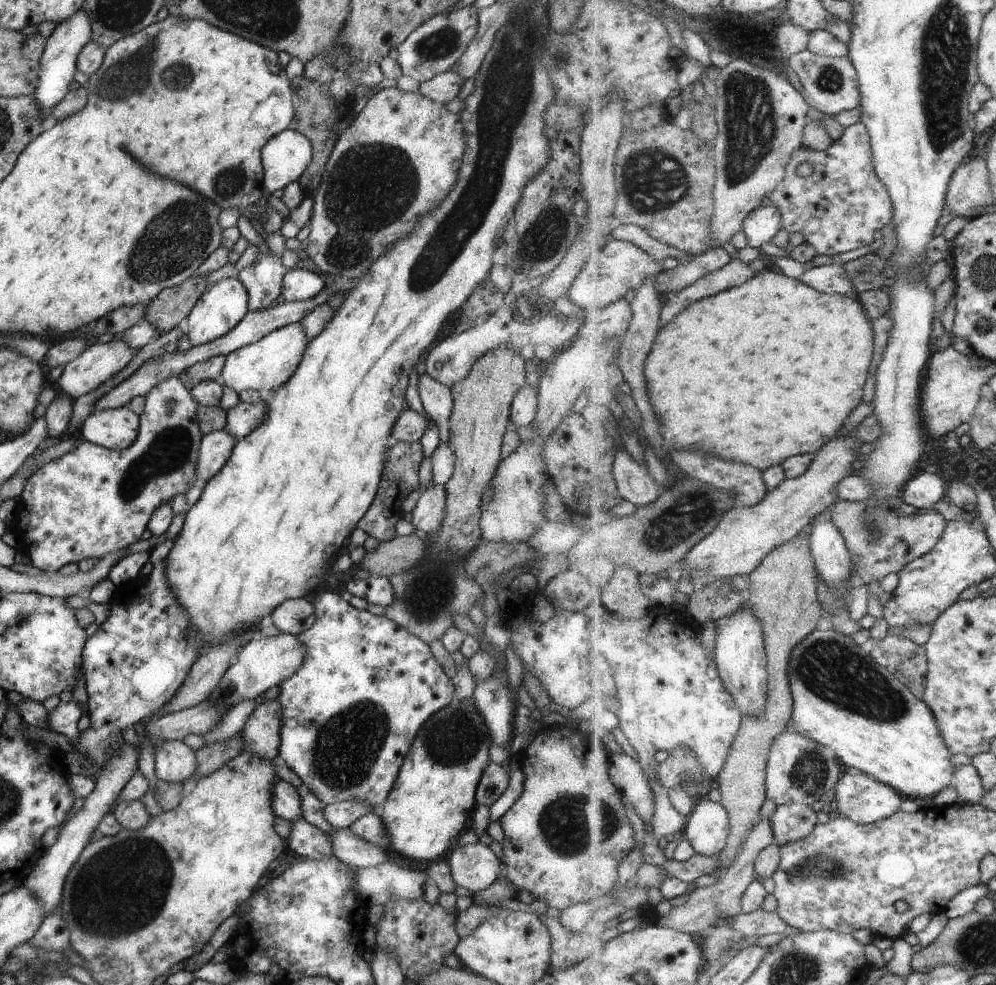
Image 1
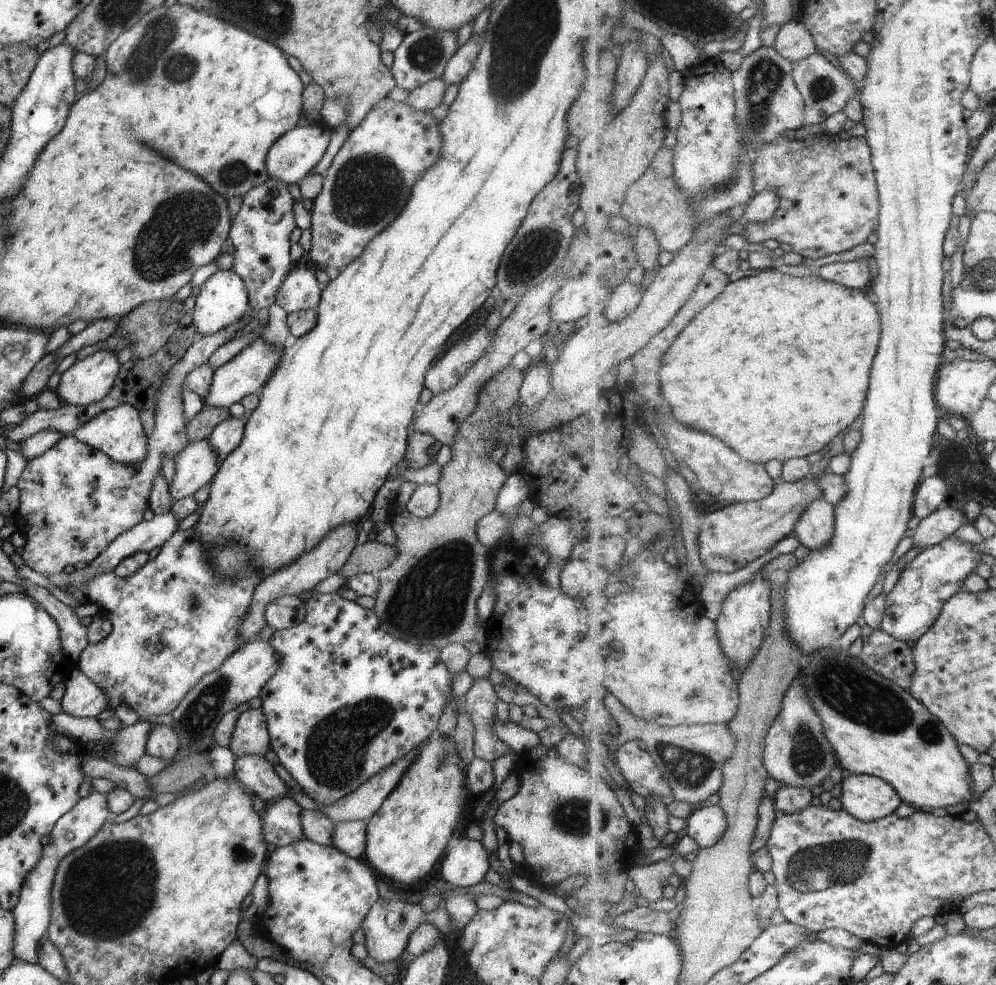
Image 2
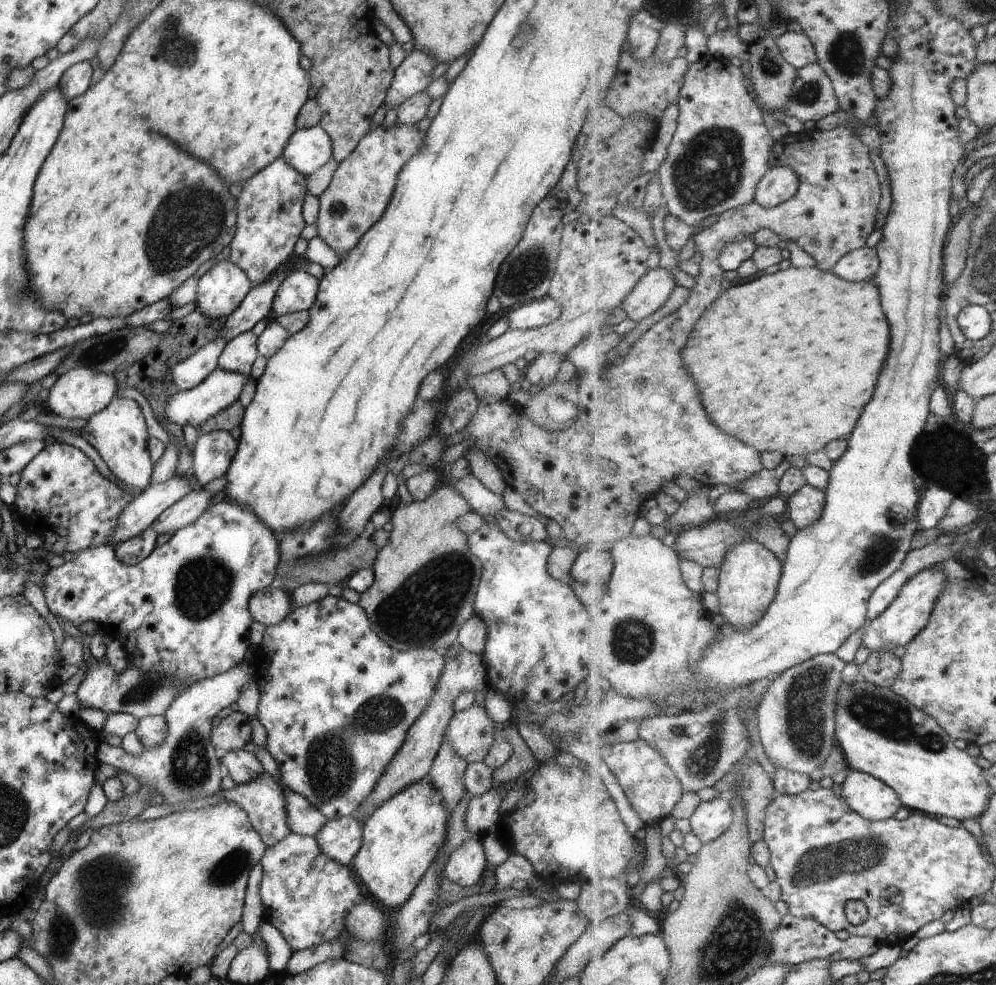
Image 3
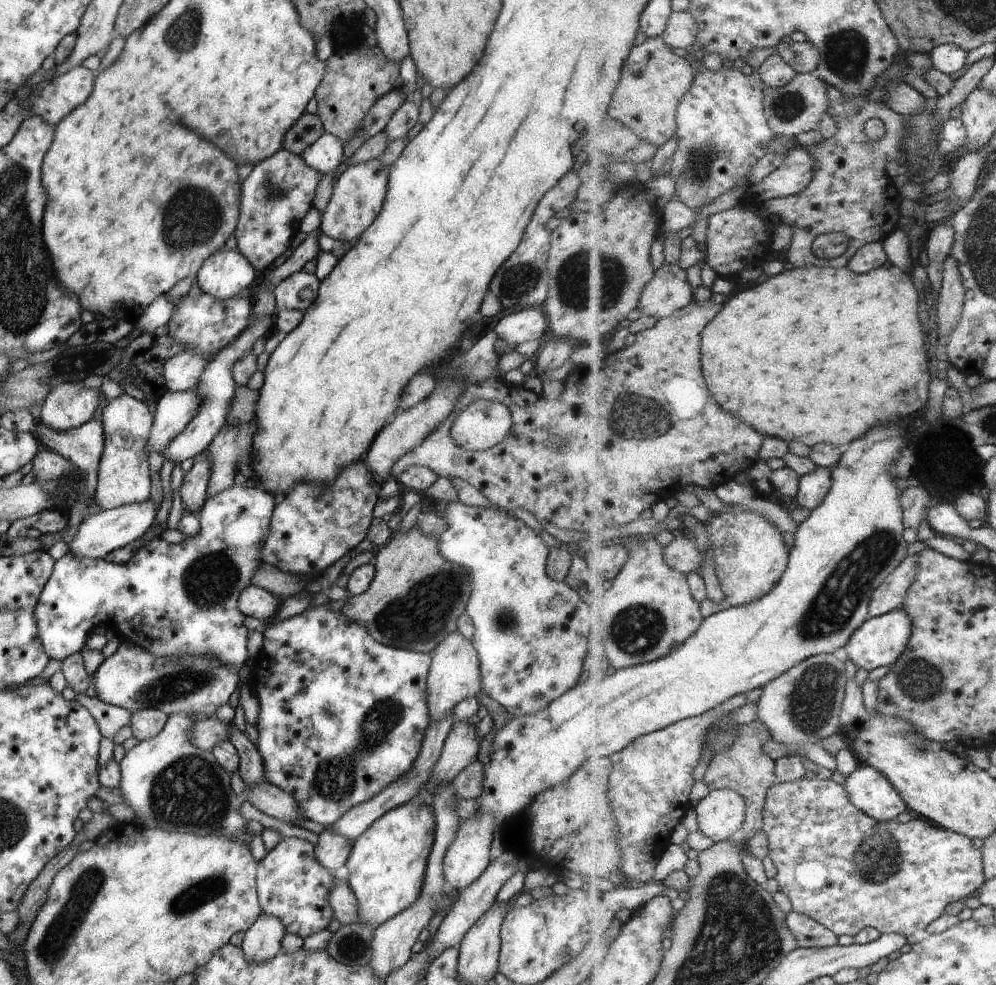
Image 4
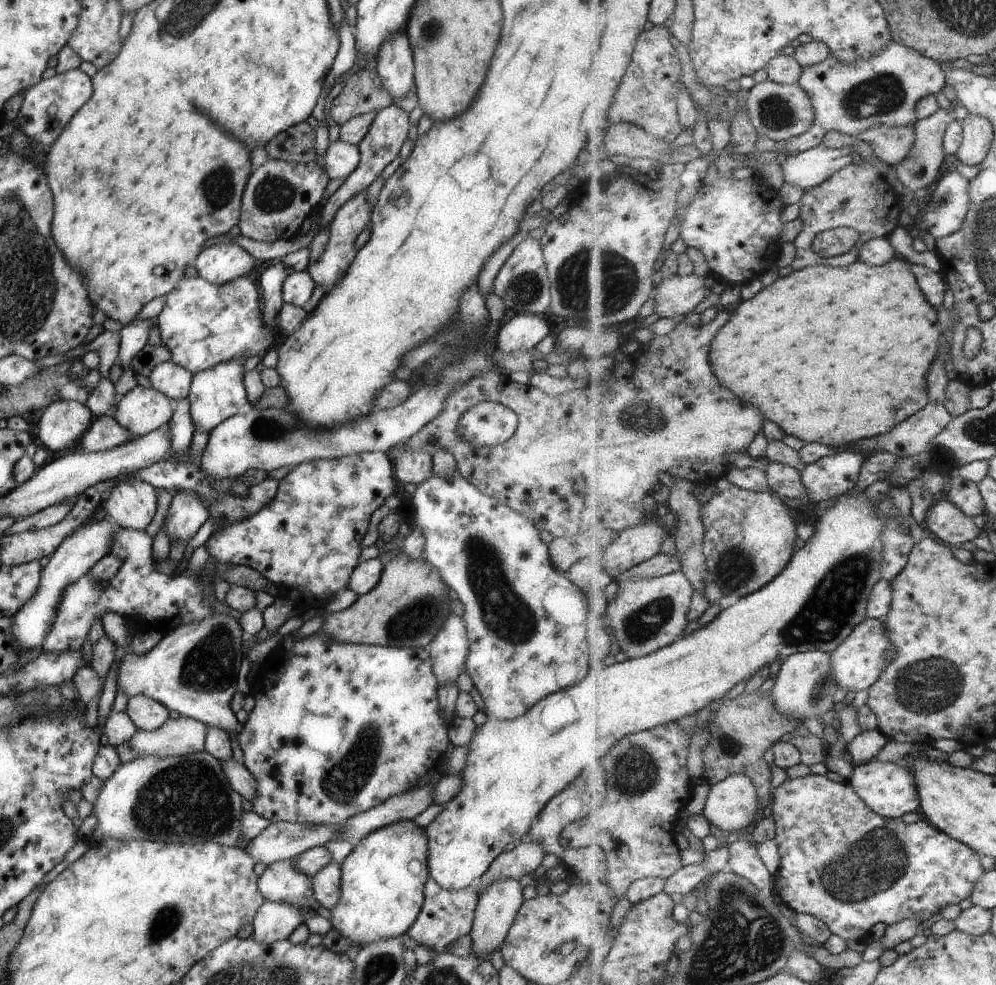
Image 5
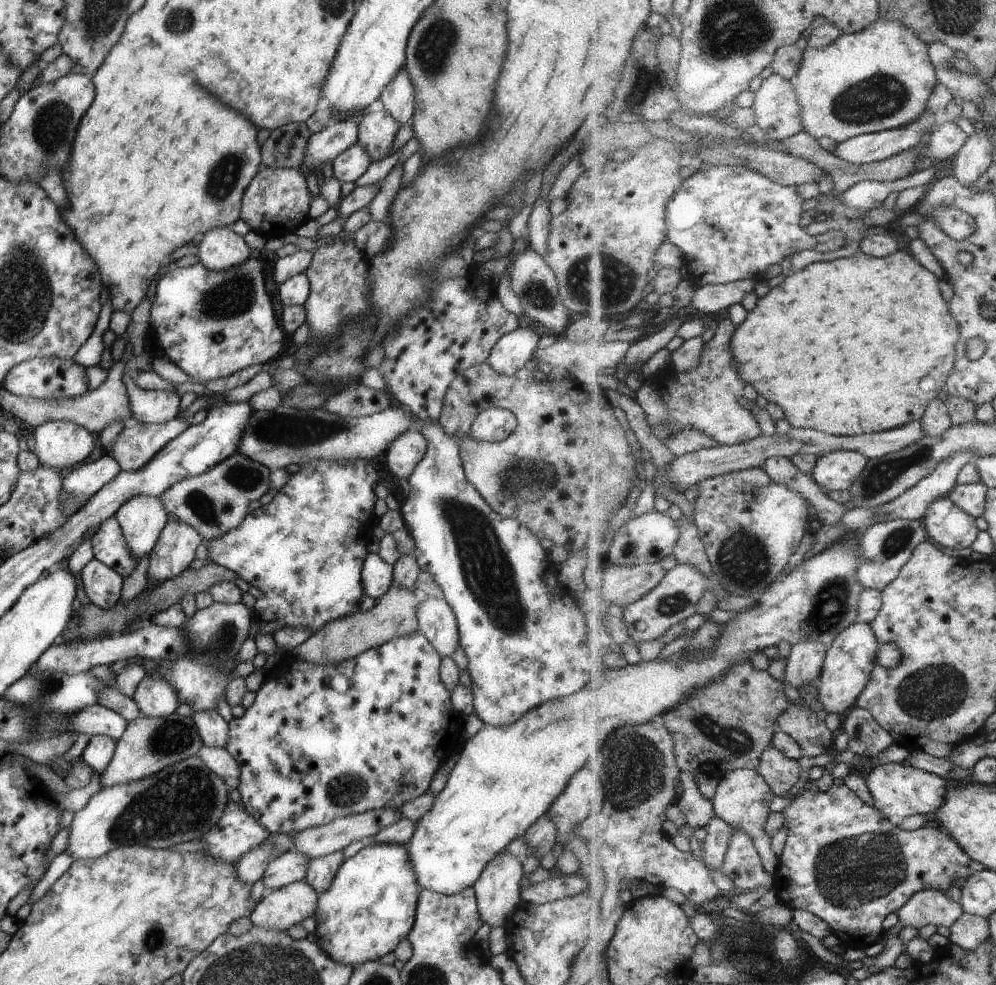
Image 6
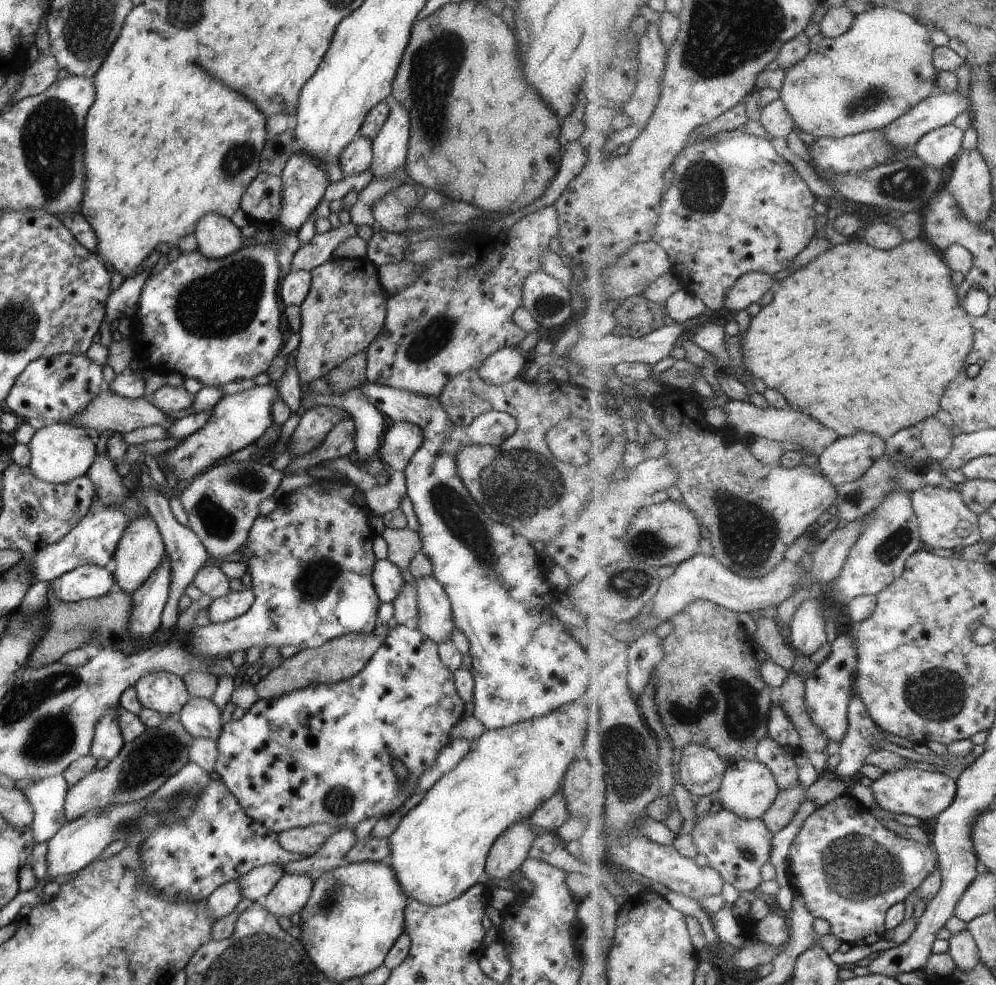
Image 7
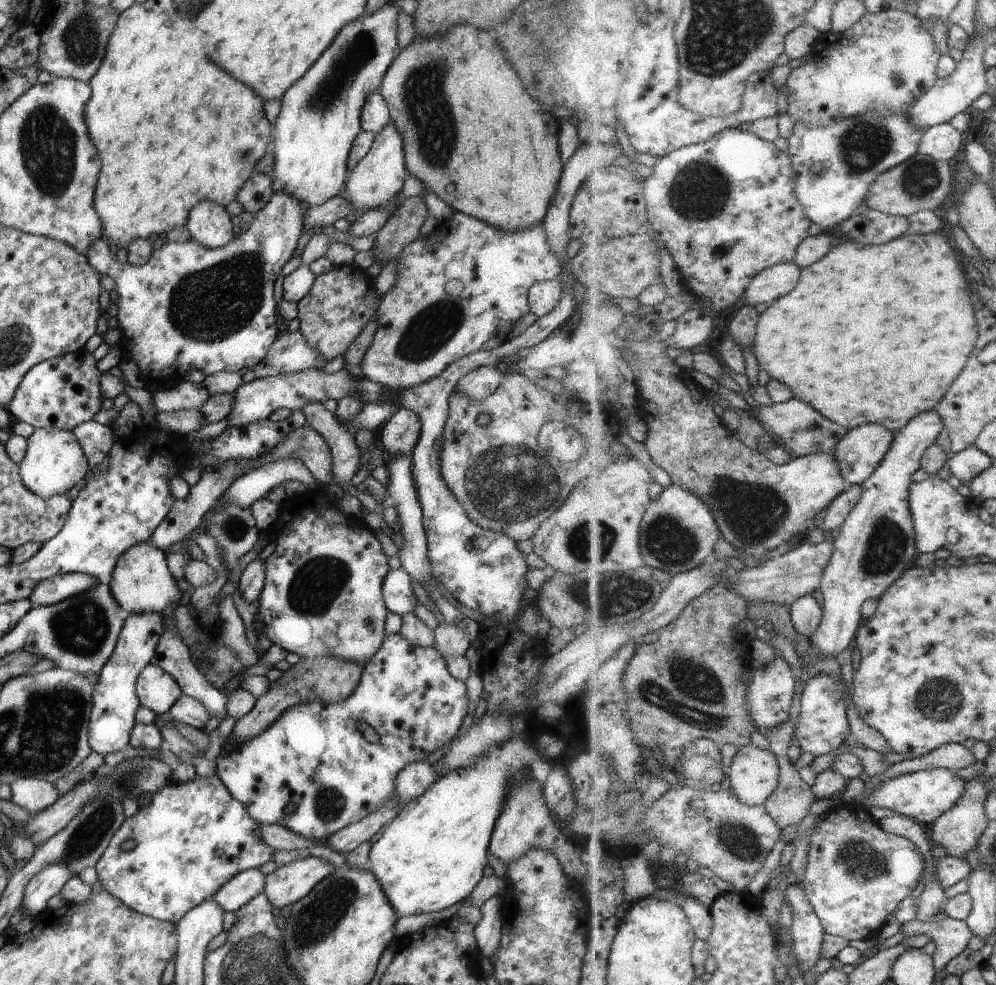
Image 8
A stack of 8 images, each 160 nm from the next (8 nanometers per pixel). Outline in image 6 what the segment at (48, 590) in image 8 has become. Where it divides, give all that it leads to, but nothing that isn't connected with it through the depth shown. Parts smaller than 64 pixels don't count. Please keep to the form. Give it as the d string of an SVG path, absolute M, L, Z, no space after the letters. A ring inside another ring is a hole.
M94 557L81 568L79 580L92 605L108 609L120 600L122 576Z

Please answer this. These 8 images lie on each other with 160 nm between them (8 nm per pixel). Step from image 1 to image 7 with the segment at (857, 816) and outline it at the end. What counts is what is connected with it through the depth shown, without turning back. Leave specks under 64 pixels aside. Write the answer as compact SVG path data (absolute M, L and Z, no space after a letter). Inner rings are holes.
M897 769L884 772L870 786L872 794L879 806L893 814L908 814L919 820L937 818L943 814L956 799L958 784L949 776L939 772L921 769Z

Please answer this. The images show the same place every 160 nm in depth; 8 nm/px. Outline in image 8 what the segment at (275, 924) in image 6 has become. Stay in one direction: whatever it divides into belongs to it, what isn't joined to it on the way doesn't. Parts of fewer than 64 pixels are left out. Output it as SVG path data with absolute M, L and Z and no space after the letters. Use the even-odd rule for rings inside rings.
M303 857L279 865L264 876L266 899L279 909L301 900L324 876L335 867L320 858Z

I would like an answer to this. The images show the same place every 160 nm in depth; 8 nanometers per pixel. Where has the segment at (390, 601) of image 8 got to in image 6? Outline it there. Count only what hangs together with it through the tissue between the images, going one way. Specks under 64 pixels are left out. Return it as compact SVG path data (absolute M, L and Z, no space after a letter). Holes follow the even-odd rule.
M369 553L362 562L360 577L363 594L376 599L392 583L392 566L383 562L377 553Z

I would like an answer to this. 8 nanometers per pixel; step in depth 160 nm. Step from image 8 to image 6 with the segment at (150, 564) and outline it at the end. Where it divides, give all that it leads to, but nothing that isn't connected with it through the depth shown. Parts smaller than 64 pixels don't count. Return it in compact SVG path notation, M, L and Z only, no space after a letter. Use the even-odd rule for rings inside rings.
M142 494L120 504L113 516L136 562L149 554L168 519L157 497Z

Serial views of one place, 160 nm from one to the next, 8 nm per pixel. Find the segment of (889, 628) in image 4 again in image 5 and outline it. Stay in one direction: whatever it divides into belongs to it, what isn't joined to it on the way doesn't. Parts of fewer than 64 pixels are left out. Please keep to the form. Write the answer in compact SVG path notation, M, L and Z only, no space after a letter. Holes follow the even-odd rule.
M885 618L865 619L863 623L856 626L852 635L835 652L832 652L836 688L844 688L846 693L869 690L890 665L886 651L891 651L893 648L894 642L891 640Z

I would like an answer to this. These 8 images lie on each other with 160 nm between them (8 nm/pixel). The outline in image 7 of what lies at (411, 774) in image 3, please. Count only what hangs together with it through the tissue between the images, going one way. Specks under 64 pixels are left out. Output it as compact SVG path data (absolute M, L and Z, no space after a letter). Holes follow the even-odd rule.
M429 574L416 579L416 591L416 628L437 644L449 641L454 624L443 587Z

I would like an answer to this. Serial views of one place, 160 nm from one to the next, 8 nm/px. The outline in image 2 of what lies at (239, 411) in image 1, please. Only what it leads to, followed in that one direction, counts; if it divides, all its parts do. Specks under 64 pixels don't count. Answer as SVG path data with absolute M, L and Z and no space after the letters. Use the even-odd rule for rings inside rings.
M246 413L240 417L229 415L225 420L219 422L208 436L205 436L211 448L216 452L219 462L239 444L246 417Z

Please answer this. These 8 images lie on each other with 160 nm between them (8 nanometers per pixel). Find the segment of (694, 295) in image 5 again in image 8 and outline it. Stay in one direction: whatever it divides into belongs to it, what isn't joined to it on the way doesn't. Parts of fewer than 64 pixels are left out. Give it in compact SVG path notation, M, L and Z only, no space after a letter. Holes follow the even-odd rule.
M779 263L756 274L746 288L745 298L754 306L771 305L779 297L789 294L799 282L801 271L797 264Z

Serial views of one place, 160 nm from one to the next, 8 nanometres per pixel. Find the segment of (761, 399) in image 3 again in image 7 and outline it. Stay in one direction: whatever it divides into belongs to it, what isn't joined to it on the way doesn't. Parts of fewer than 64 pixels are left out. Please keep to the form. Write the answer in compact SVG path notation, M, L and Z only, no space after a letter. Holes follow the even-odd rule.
M853 238L847 244L830 248L805 268L781 279L777 284L778 289L741 335L746 368L755 380L761 379L764 382L765 388L777 389L777 392L787 399L789 407L834 430L841 439L852 437L857 433L871 433L879 434L886 440L903 429L919 426L926 418L935 416L941 410L947 387L957 378L960 370L967 366L966 360L973 350L976 339L976 332L972 325L973 318L961 304L957 288L953 287L951 269L945 264L943 254L925 238L905 241L889 252L875 248L859 238Z

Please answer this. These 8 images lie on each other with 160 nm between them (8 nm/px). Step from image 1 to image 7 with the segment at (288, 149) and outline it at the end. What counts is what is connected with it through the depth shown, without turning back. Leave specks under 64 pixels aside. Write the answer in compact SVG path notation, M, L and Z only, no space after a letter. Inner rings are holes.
M355 134L338 155L338 165L344 176L361 174L370 166L372 159L370 140Z

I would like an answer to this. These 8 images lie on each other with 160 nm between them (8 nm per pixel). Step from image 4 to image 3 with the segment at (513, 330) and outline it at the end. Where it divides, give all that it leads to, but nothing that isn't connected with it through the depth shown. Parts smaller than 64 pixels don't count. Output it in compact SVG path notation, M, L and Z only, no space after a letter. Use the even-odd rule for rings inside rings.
M546 294L513 308L506 315L509 329L519 331L553 322L560 315L560 304Z

